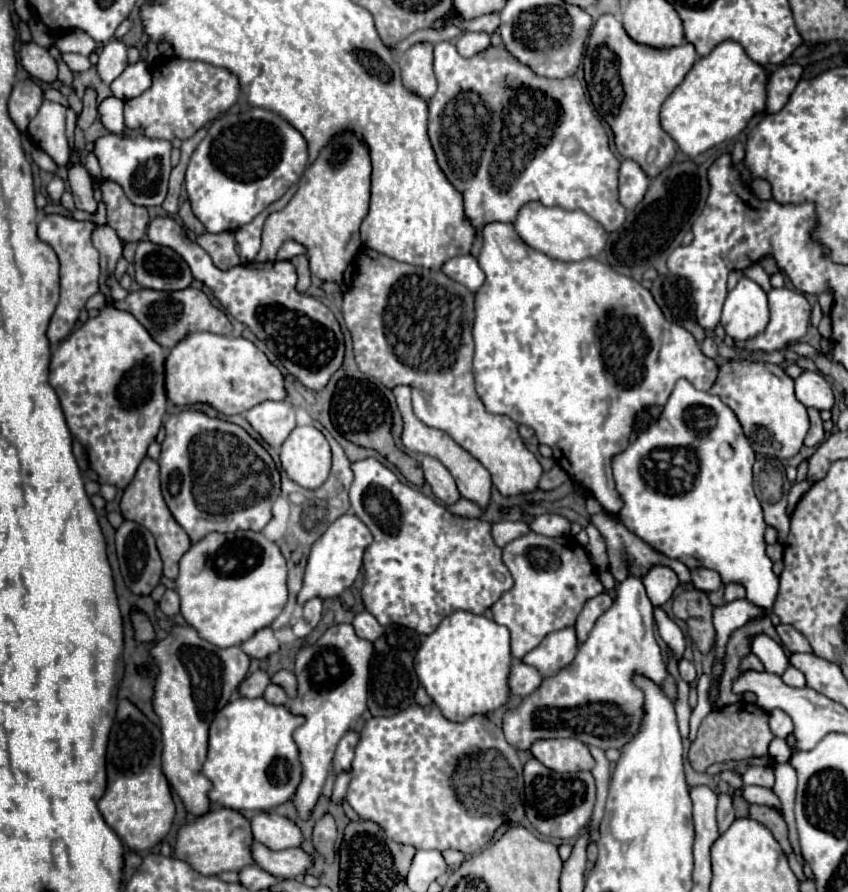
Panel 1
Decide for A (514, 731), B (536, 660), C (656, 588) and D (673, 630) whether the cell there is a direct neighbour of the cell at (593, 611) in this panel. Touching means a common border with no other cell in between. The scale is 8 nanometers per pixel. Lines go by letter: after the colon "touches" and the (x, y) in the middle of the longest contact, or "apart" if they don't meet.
A: touches (597, 620)
B: touches (575, 636)
C: apart
D: apart

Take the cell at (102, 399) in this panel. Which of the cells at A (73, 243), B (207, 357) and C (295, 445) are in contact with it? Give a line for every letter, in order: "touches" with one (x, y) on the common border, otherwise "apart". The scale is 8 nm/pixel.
A: touches (65, 337)
B: touches (163, 379)
C: apart

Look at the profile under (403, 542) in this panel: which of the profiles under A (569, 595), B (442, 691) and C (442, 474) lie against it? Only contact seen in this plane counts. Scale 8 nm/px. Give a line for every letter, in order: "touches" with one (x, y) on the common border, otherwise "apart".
A: touches (511, 576)
B: touches (451, 614)
C: touches (441, 502)

